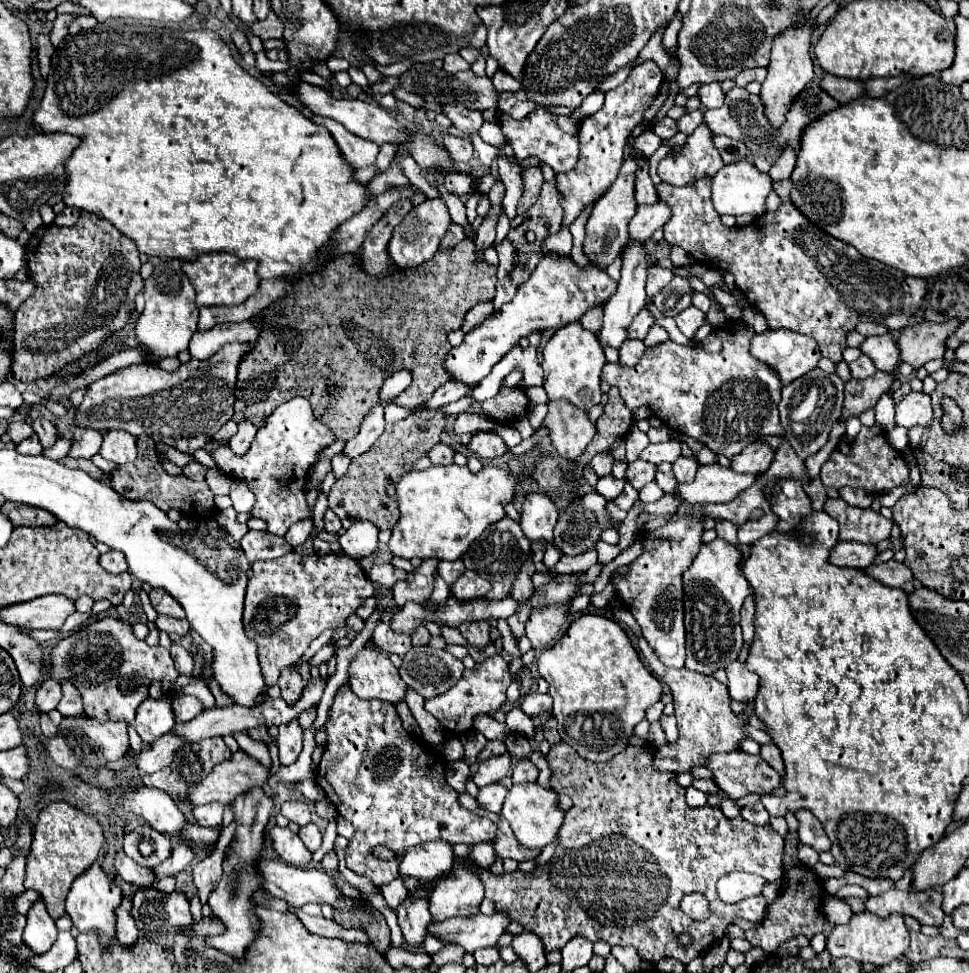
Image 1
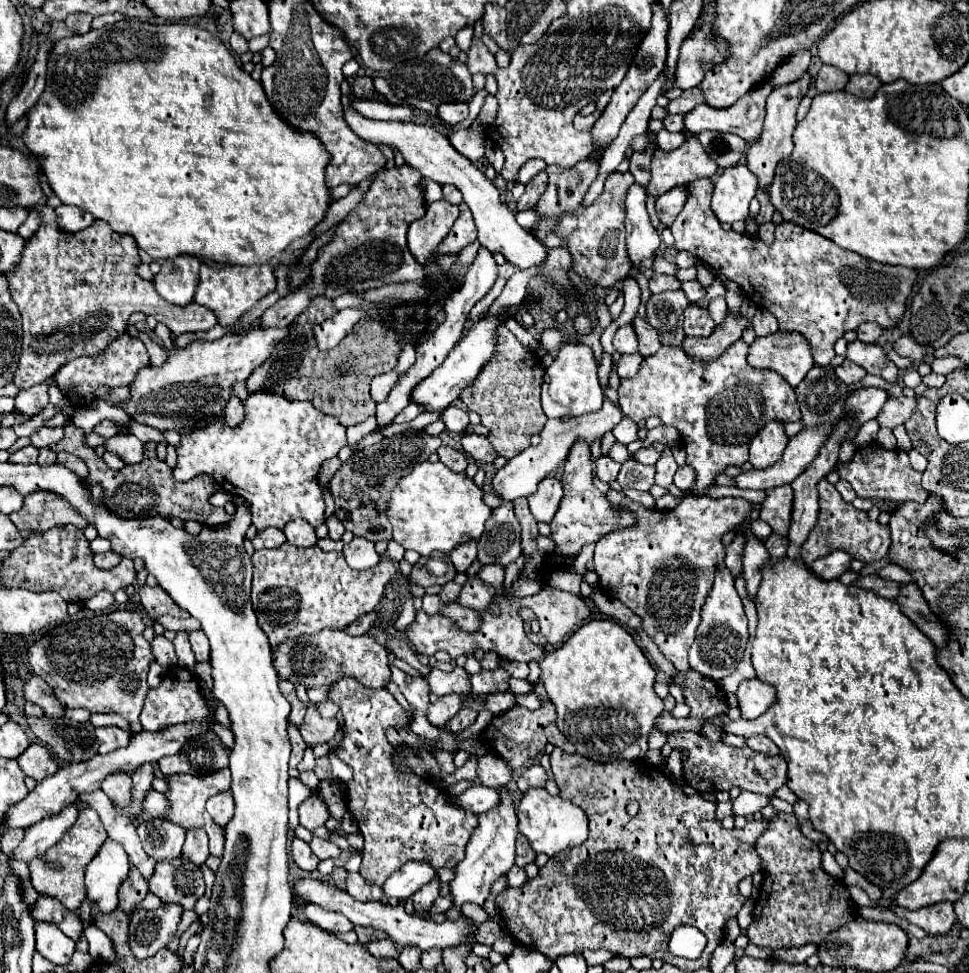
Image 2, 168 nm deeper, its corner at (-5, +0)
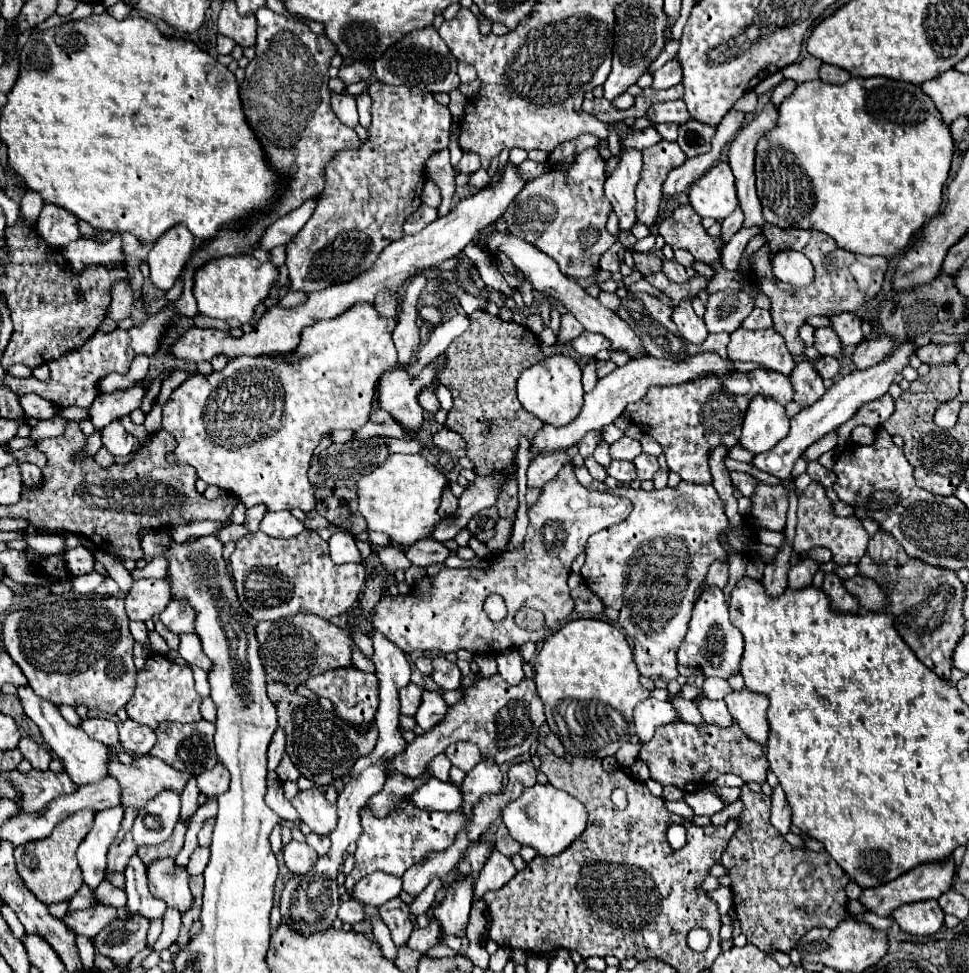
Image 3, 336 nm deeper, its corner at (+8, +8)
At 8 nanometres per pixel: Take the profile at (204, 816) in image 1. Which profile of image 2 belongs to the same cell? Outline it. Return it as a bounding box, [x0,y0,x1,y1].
[207,792,233,826]

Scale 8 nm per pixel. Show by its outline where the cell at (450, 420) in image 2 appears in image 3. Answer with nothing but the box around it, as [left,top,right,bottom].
[418,388,440,414]

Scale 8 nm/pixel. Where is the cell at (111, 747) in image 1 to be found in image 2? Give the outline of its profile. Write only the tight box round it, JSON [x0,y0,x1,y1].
[97,726,129,754]

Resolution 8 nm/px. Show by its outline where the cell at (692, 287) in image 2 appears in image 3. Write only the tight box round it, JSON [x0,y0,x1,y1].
[662,258,696,282]

